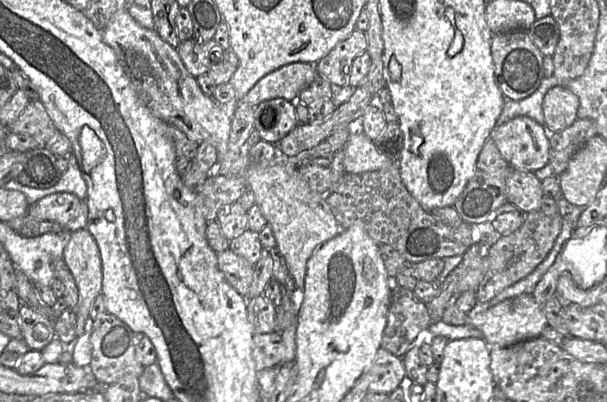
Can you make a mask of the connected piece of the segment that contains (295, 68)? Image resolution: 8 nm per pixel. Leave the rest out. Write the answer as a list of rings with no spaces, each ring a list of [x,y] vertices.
[[[296,62],[282,66],[260,79],[243,98],[236,100],[235,105],[256,107],[273,98],[296,102],[300,92],[314,81],[317,74],[316,65],[311,63]]]

